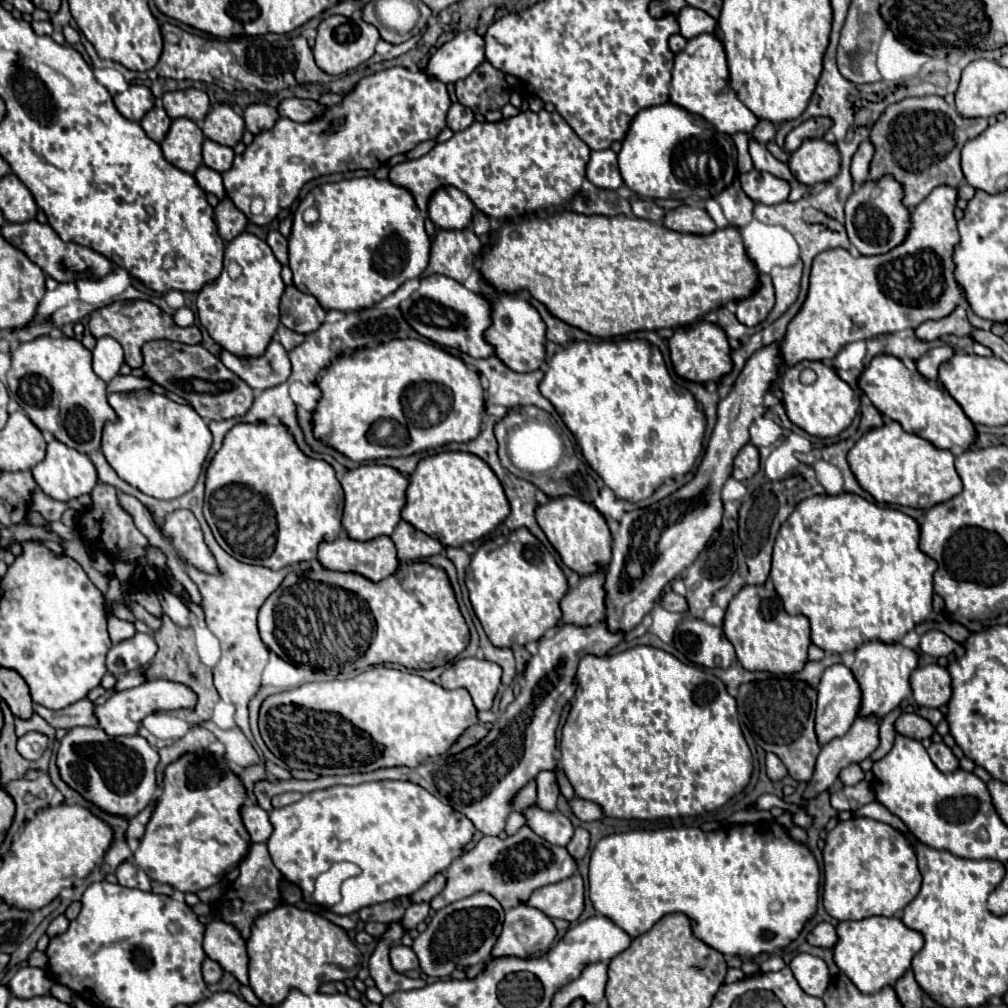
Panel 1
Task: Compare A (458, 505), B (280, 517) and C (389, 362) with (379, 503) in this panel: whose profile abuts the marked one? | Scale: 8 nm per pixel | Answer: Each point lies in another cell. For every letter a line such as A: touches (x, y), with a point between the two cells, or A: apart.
A: touches (405, 498)
B: touches (342, 507)
C: touches (365, 462)

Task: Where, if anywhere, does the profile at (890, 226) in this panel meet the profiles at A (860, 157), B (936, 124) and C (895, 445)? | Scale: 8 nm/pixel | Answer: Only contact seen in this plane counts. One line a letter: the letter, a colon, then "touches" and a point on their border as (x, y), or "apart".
A: touches (863, 182)
B: touches (898, 182)
C: apart

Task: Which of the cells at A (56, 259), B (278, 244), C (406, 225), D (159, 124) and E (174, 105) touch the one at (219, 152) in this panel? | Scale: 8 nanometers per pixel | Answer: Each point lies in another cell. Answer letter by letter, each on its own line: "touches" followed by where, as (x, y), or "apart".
A: apart
B: apart
C: apart
D: apart
E: apart

